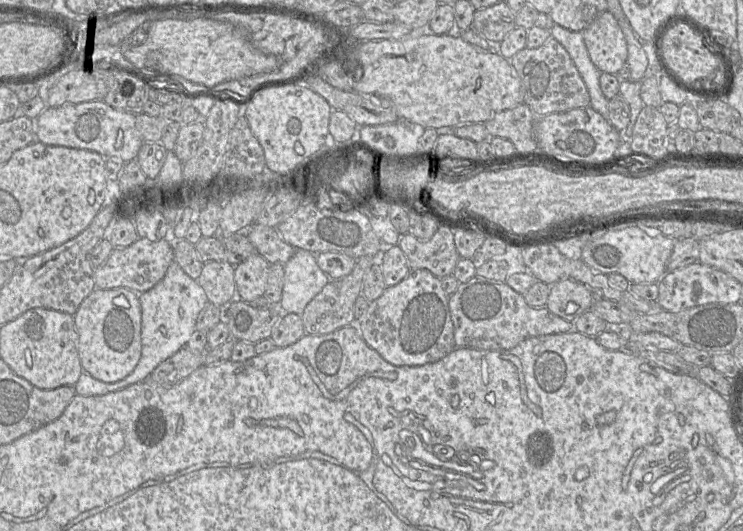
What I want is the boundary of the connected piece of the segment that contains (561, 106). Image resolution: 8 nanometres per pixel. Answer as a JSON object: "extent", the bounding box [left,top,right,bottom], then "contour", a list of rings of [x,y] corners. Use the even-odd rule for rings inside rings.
{"extent":[510,37,590,117],"contour":[[[553,37],[538,48],[517,52],[510,63],[523,90],[523,101],[536,117],[590,106],[588,89],[566,49]]]}

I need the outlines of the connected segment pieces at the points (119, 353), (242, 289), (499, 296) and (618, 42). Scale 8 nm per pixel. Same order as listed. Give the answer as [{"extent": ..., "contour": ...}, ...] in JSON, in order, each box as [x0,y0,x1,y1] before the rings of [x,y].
[{"extent":[73,288,142,382],"contour":[[[95,288],[79,305],[73,317],[83,372],[104,382],[116,382],[134,370],[142,350],[139,295],[127,288]]]},{"extent":[235,253,270,303],"contour":[[[254,253],[235,266],[236,298],[250,303],[262,297],[266,290],[270,265],[264,257]]]},{"extent":[449,275,574,350],"contour":[[[477,275],[467,282],[460,283],[457,290],[449,296],[449,309],[454,325],[455,348],[510,350],[526,339],[565,333],[574,328],[573,322],[553,314],[545,306],[529,306],[524,296],[514,291],[506,282],[497,282]]]},{"extent":[582,12,627,74],"contour":[[[611,12],[599,14],[582,31],[582,35],[589,57],[600,72],[616,74],[626,64],[627,42]]]}]

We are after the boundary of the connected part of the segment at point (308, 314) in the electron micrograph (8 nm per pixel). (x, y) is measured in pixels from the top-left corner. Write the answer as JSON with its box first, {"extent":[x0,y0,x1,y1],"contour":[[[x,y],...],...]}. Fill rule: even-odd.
{"extent":[301,256,376,335],"contour":[[[364,256],[357,259],[355,267],[349,275],[338,280],[331,280],[306,306],[301,317],[307,334],[325,335],[354,323],[356,299],[362,293],[363,279],[370,267],[375,263],[376,258]]]}

